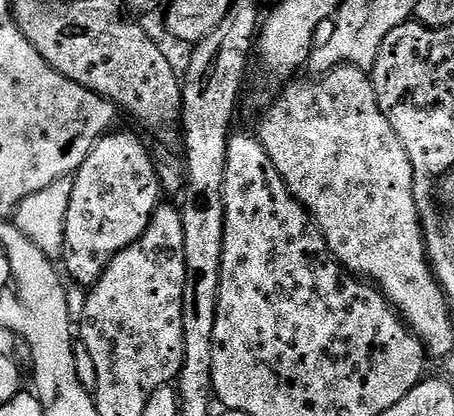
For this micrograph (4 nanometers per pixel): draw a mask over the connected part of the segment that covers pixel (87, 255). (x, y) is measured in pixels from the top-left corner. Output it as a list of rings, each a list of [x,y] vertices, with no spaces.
[[[109,132],[97,141],[96,146],[86,155],[82,167],[72,177],[70,211],[66,211],[66,239],[62,264],[68,268],[75,284],[91,287],[104,273],[104,268],[130,243],[134,243],[146,231],[156,206],[161,204],[162,190],[157,162],[152,162],[148,149],[132,133]]]

